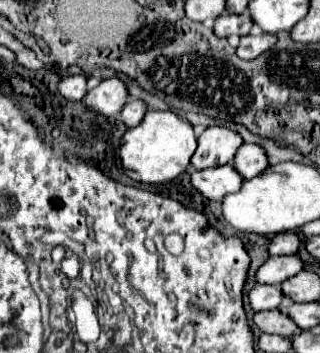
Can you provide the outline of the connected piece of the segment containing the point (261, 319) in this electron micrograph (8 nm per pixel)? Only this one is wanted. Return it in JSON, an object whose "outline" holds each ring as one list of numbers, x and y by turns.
{"outline":[[277,309,275,311,259,311,259,313,255,313,253,323,263,333,275,333,275,335,287,335,287,337,289,337,289,333,297,333,297,325,293,325,293,321,289,321]]}

